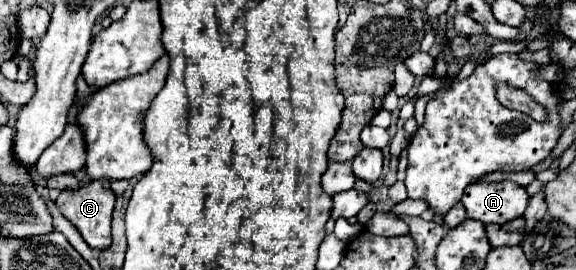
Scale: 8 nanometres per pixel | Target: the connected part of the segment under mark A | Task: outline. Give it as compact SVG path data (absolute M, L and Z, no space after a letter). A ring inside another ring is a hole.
M511 180L475 182L465 190L461 202L467 208L467 216L473 220L483 224L505 224L523 216L529 194L523 186Z

